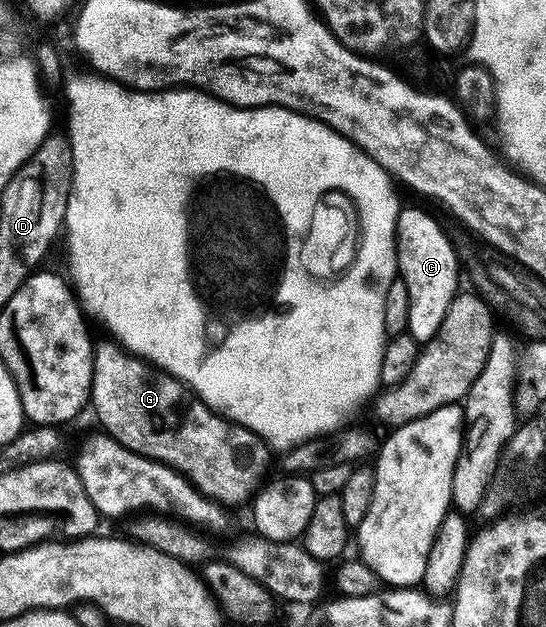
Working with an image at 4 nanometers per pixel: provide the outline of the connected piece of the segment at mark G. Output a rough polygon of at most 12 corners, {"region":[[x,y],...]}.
{"region":[[117,341],[90,402],[124,448],[230,507],[272,457]]}

